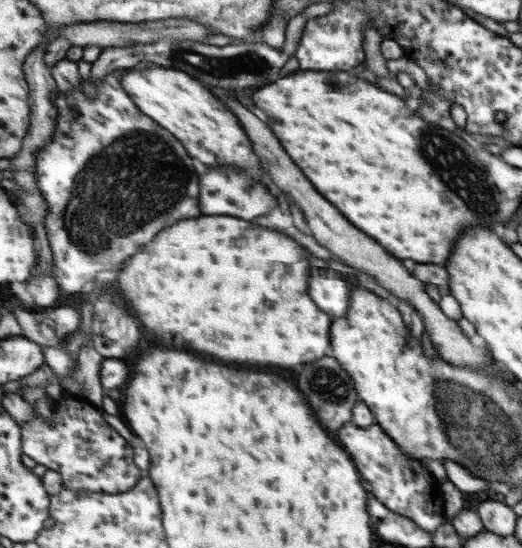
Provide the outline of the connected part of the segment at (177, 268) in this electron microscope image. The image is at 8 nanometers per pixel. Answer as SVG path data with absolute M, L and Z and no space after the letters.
M200 216L196 220L184 220L174 224L170 230L166 228L160 236L156 236L156 240L152 244L146 244L144 250L136 256L132 256L126 262L126 268L120 274L118 284L122 284L122 292L128 298L130 306L138 312L140 320L144 320L144 324L160 338L170 340L170 338L182 338L186 346L196 348L198 352L206 352L206 354L214 354L220 356L220 360L224 362L236 362L236 364L262 364L262 366L294 366L294 364L306 364L306 362L314 362L330 350L332 320L330 315L315 303L315 299L308 294L308 272L310 272L310 262L306 260L306 250L288 235L282 232L274 232L274 230L266 230L264 226L254 226L252 222L246 220L238 220L232 216Z

